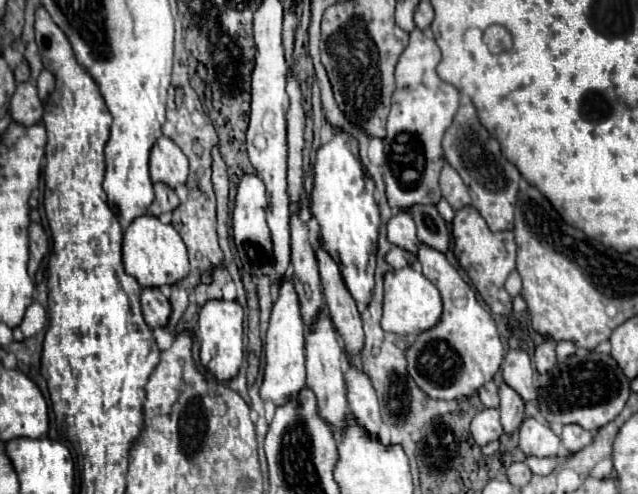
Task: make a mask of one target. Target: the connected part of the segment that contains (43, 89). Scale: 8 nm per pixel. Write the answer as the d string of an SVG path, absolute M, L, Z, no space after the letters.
M42 70L38 76L38 96L44 100L54 90L54 74L48 70Z

